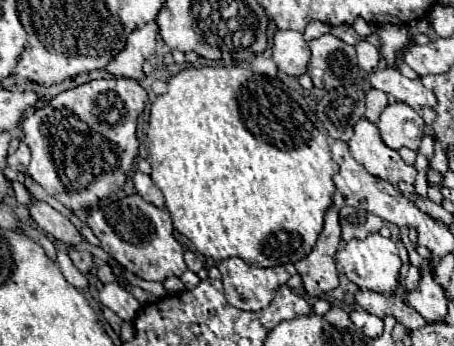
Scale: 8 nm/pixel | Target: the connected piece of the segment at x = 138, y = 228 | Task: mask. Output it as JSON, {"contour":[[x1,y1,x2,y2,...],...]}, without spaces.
{"contour":[[141,195,125,197,125,213,119,203,109,203,109,207,93,209,87,215,87,227,101,239,101,249,117,263,121,263,129,273,145,281,165,281,167,277,181,277,185,267,183,247,173,237,171,215,145,201]]}

